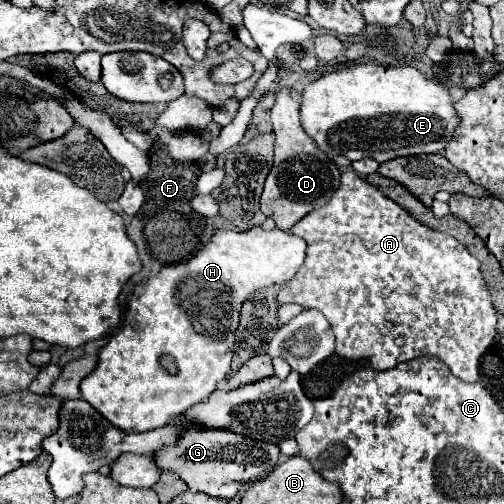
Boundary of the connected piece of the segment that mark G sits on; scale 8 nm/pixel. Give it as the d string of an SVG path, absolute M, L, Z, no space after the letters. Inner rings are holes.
M188 428L180 434L178 442L172 446L162 446L158 454L152 456L162 472L178 474L192 490L204 492L214 498L234 498L252 478L262 478L276 466L280 456L278 446L268 442L258 442L230 430L206 430Z

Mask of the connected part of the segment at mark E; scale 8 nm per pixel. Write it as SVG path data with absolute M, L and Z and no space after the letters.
M352 64L338 72L324 74L322 78L304 86L300 104L300 124L316 146L332 160L346 156L348 160L374 158L376 162L388 162L398 156L416 156L442 152L452 138L456 126L456 112L452 106L448 88L428 80L412 66L376 66L376 64Z

